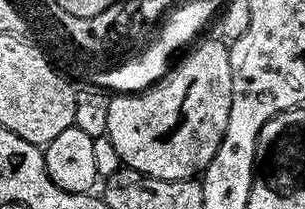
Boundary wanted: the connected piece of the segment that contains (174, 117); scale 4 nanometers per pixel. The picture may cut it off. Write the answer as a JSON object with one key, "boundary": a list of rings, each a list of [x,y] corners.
{"boundary":[[[215,38],[196,41],[155,85],[112,97],[105,137],[117,148],[126,169],[157,180],[180,182],[202,175],[213,160],[225,136],[225,124],[229,124],[231,99],[229,46]]]}

